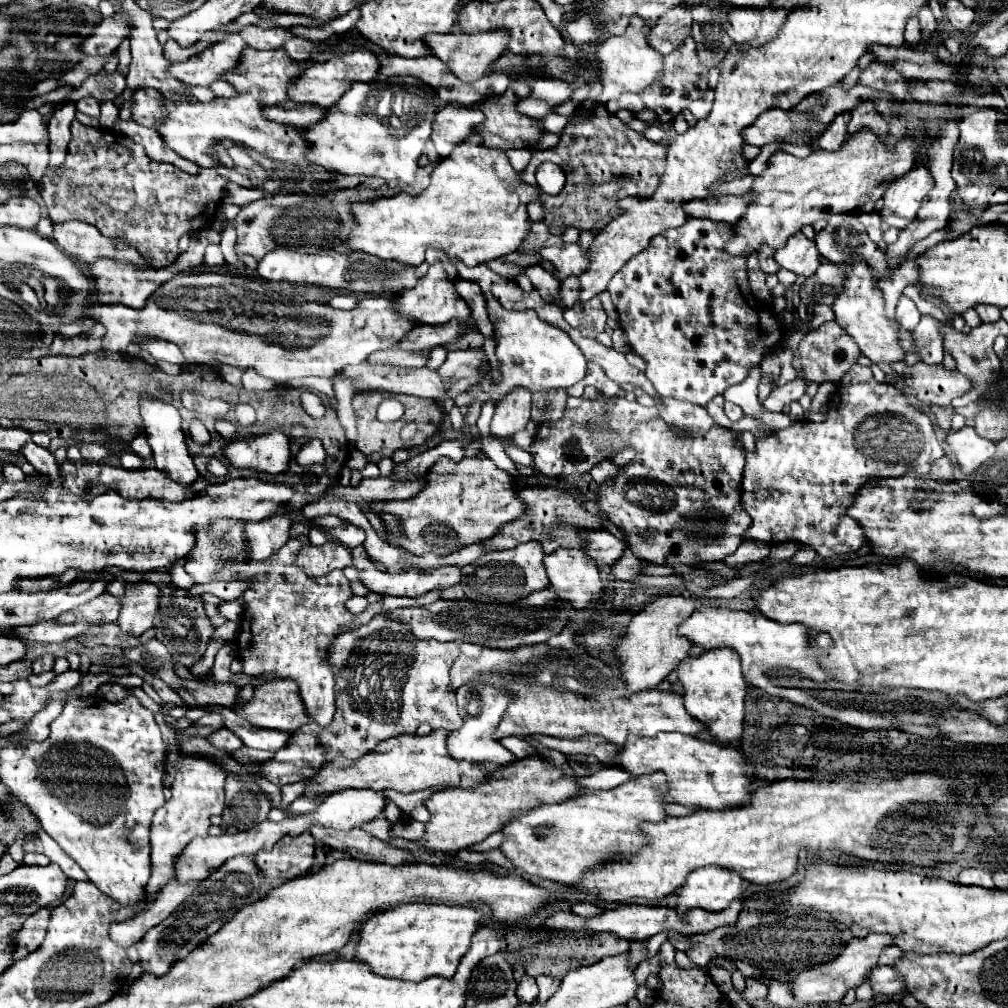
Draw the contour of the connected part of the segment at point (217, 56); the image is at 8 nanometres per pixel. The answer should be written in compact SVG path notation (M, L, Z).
M233 32L223 42L217 42L201 54L191 56L187 62L173 64L169 68L169 74L185 84L211 86L215 80L235 70L235 64L239 64L243 48L247 48L245 40L239 32Z

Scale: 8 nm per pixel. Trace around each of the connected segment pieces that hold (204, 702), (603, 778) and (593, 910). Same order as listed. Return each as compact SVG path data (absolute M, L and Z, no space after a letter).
M185 680L185 688L195 696L197 704L201 708L209 706L209 704L219 704L219 706L231 706L237 700L239 694L239 686L237 684L207 684L207 682L197 682L197 680Z
M601 768L599 772L591 774L591 776L585 776L585 778L579 778L581 786L587 788L587 790L609 790L613 786L619 786L623 782L631 780L631 774L627 770L621 770L621 768Z
M573 902L571 904L571 912L579 914L579 916L595 916L601 910L595 904L591 904L591 902Z

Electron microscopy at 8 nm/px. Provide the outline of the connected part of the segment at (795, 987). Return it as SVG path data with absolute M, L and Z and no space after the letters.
M871 934L871 936L865 936L865 938L853 938L847 944L847 948L843 950L843 954L837 956L833 962L801 970L799 978L793 980L793 982L787 982L787 984L793 990L795 998L803 1004L839 1002L847 994L847 990L859 988L865 982L867 974L877 966L877 960L879 960L883 948L891 946L891 940L893 940L893 936L887 936L887 934Z

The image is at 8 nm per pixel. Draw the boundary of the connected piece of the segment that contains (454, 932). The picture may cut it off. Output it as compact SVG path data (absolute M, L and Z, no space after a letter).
M413 902L371 916L361 926L361 940L355 958L367 962L375 974L419 982L429 976L451 978L471 946L471 936L481 926L481 910L467 906L447 906Z

